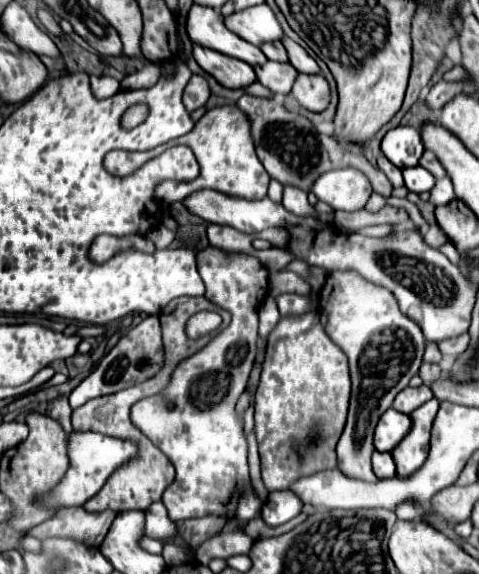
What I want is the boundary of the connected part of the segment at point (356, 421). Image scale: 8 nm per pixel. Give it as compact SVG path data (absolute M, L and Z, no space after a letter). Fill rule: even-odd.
M331 271L325 279L323 291L319 291L319 311L327 315L325 333L333 343L337 343L343 353L349 357L349 371L351 371L351 403L349 403L349 417L345 431L337 443L337 459L339 469L345 475L351 475L355 479L365 481L377 481L373 469L371 469L371 455L375 451L373 447L373 431L379 421L379 417L391 407L395 395L409 385L409 379L417 375L421 367L421 359L425 353L427 339L423 331L399 311L397 299L391 295L391 291L367 283L363 277L355 275L355 271Z

